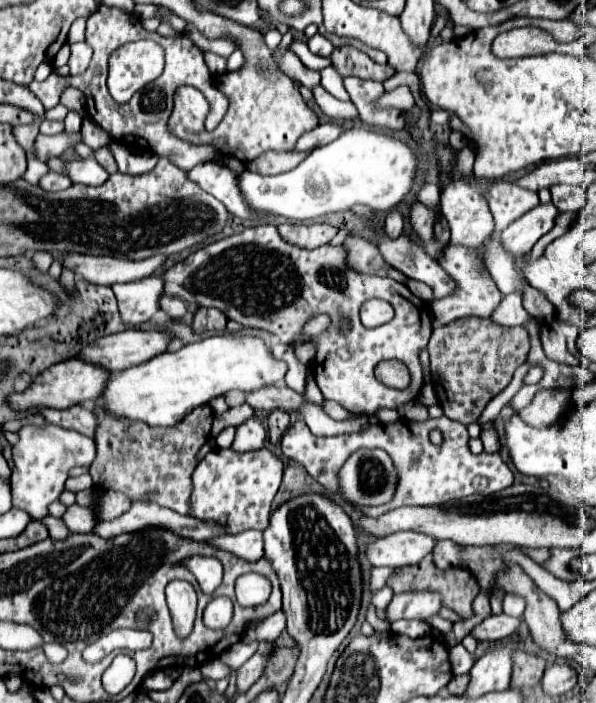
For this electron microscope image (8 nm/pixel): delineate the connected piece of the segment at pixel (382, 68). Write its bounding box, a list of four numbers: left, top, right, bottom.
[331,45,395,81]

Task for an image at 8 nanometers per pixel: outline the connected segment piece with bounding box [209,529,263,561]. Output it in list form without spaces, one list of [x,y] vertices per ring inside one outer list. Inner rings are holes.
[[[241,531],[237,535],[225,535],[217,539],[209,539],[209,543],[219,545],[221,549],[233,551],[235,555],[241,555],[245,561],[257,561],[257,557],[263,555],[263,535],[261,531]]]

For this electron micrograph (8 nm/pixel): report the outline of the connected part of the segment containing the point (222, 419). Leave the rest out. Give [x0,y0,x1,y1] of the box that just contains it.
[211,403,253,439]

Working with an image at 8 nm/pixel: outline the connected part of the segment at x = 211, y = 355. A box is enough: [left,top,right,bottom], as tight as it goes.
[101,333,287,427]

